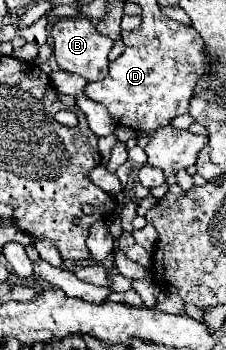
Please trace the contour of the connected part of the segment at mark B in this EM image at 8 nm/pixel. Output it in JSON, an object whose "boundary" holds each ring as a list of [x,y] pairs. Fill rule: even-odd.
{"boundary":[[[85,16],[61,18],[53,26],[51,34],[53,34],[53,54],[55,54],[55,60],[61,70],[71,72],[71,74],[79,74],[89,82],[103,80],[107,76],[107,66],[109,66],[107,56],[113,48],[113,40],[109,36],[99,34],[95,30],[95,24],[89,18],[85,18]]]}

